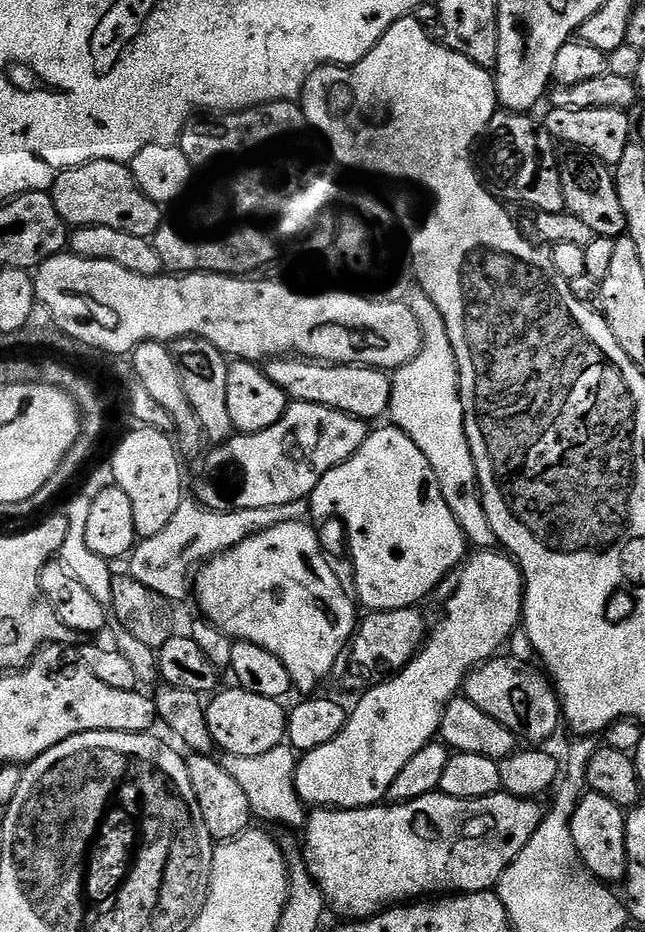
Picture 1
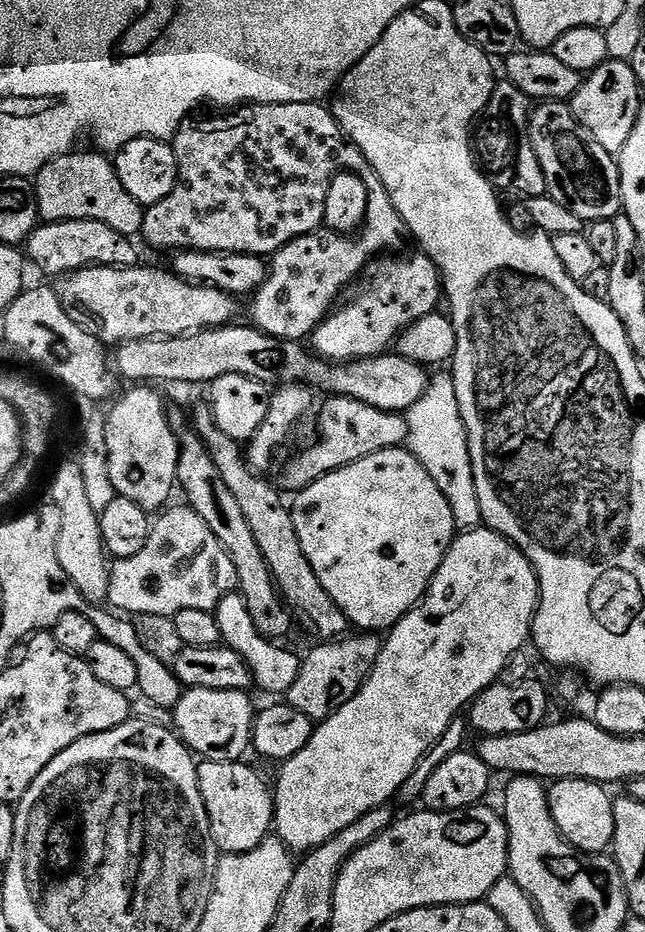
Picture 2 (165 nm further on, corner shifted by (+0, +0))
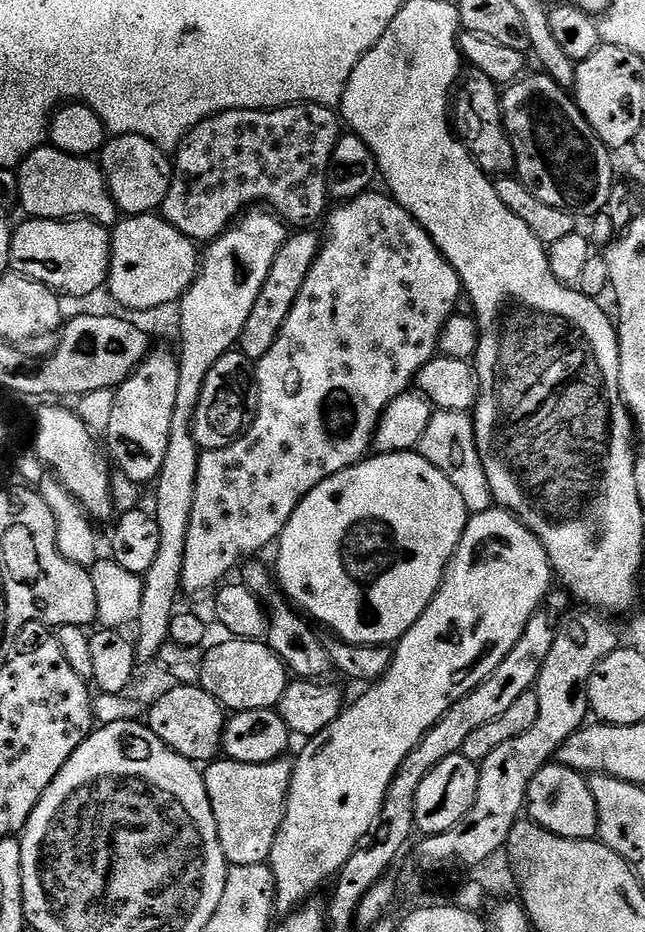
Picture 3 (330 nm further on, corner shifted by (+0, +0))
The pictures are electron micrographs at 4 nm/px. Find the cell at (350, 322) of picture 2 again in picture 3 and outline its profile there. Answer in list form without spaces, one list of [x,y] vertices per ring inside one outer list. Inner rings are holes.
[[[369,190],[358,198],[337,203],[327,213],[328,240],[326,236],[318,258],[286,318],[274,346],[270,346],[270,350],[261,360],[255,361],[258,410],[254,422],[248,427],[248,431],[238,437],[230,446],[201,451],[198,462],[198,478],[194,486],[194,510],[190,510],[190,526],[186,530],[186,550],[182,558],[180,587],[185,593],[208,591],[211,593],[217,585],[227,581],[229,579],[227,576],[236,567],[237,571],[242,562],[255,557],[252,556],[255,552],[262,551],[267,544],[275,545],[284,532],[286,522],[290,522],[294,510],[300,505],[302,498],[306,498],[306,494],[310,494],[310,490],[314,490],[314,486],[318,486],[326,478],[346,470],[350,465],[360,463],[369,455],[376,439],[376,428],[379,427],[380,419],[386,408],[402,393],[413,387],[418,373],[430,363],[433,356],[437,355],[442,330],[448,319],[457,311],[456,303],[462,300],[460,276],[454,270],[451,262],[440,253],[427,230],[399,202],[393,200],[391,195],[385,194],[383,191],[381,191],[382,193],[376,191]]]

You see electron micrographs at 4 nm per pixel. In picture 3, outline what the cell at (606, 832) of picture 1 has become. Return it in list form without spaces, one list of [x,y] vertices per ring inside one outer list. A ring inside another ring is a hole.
[[[549,762],[534,778],[526,794],[526,816],[555,836],[571,840],[591,840],[598,833],[598,810],[588,780],[565,764]]]

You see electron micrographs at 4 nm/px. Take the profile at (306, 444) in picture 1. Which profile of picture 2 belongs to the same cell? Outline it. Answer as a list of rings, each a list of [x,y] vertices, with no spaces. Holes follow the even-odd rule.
[[[332,396],[320,412],[320,437],[292,465],[284,476],[283,487],[289,488],[292,494],[298,493],[318,478],[345,468],[347,464],[358,462],[375,452],[387,448],[399,448],[408,439],[407,419],[399,412],[378,410],[366,406],[349,396]]]

